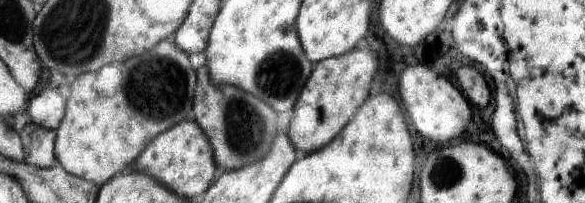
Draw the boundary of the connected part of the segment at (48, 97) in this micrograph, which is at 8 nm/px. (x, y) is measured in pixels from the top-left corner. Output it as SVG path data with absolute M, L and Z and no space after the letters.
M49 86L27 105L27 121L56 130L66 112L67 93L62 86Z

